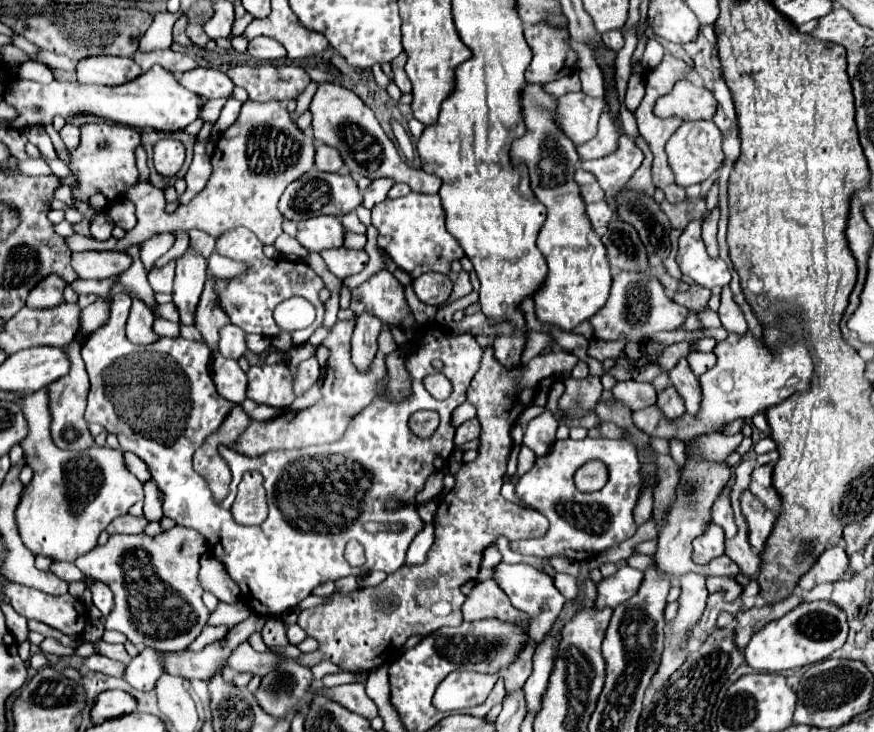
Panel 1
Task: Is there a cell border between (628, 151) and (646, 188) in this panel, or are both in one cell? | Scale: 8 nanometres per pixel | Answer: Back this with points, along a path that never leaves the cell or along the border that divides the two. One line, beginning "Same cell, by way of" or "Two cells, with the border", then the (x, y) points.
Two cells, with the border (623, 189), (623, 186), (625, 186), (629, 182), (630, 178), (641, 167), (644, 160), (644, 154), (642, 153), (642, 150), (636, 145), (634, 141)

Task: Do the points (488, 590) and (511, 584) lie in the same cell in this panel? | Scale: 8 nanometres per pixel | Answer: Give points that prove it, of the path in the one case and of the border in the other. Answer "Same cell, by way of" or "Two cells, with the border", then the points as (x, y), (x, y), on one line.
Two cells, with the border (493, 578), (506, 593), (506, 596), (509, 597), (510, 604), (513, 604), (515, 609), (525, 612), (526, 616), (530, 617), (530, 636)

